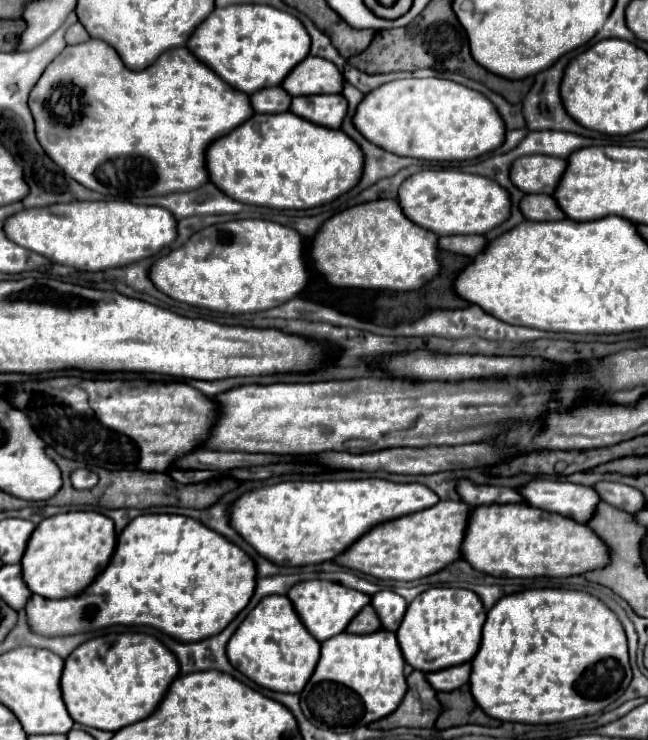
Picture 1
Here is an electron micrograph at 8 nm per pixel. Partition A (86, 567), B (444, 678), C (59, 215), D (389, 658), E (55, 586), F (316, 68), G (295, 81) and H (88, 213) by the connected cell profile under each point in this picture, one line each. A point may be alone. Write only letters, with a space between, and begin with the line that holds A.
A E
B
C H
D
F G

